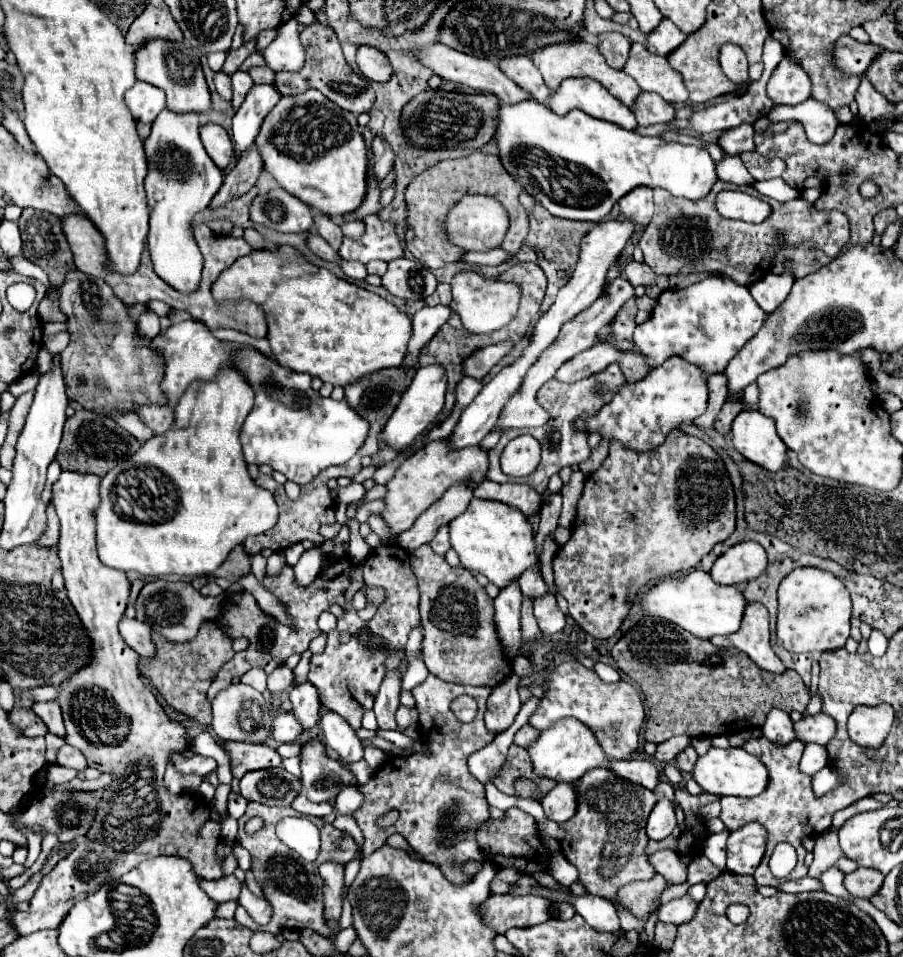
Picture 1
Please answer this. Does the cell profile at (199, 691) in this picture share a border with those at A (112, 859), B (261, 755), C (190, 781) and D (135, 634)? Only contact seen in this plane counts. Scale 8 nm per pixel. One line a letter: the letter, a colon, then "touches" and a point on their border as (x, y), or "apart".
A: touches (144, 678)
B: apart
C: apart
D: touches (154, 649)

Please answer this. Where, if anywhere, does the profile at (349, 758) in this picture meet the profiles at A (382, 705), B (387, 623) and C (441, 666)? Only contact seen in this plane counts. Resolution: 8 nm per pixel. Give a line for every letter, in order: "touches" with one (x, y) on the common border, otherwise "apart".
A: apart
B: touches (343, 717)
C: apart

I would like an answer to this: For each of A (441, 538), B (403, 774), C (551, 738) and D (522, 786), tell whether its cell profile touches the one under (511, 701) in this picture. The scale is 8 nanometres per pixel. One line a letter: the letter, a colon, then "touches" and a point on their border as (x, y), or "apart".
A: apart
B: touches (485, 712)
C: apart
D: apart

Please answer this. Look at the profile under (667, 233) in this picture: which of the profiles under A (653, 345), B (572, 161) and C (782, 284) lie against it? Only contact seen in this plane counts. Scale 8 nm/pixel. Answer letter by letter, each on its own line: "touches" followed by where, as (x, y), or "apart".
A: touches (731, 278)
B: touches (685, 197)
C: touches (759, 279)

